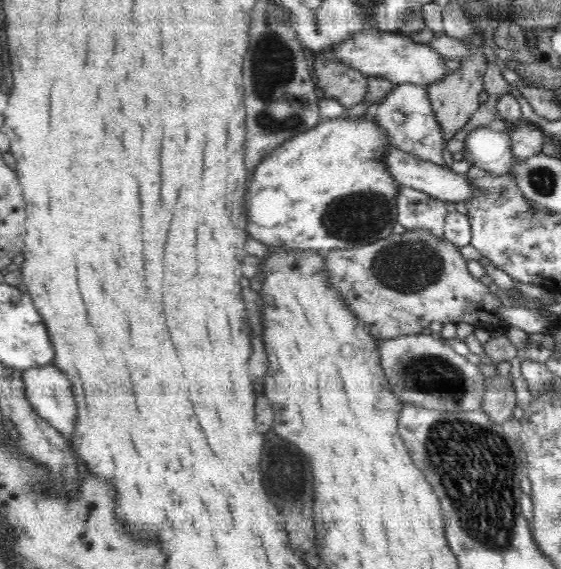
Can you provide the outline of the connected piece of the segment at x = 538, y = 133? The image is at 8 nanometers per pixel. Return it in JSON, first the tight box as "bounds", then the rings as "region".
{"bounds":[509,122,545,159],"region":[[[521,122],[509,131],[513,158],[529,159],[543,148],[545,136],[539,126],[531,122]]]}

